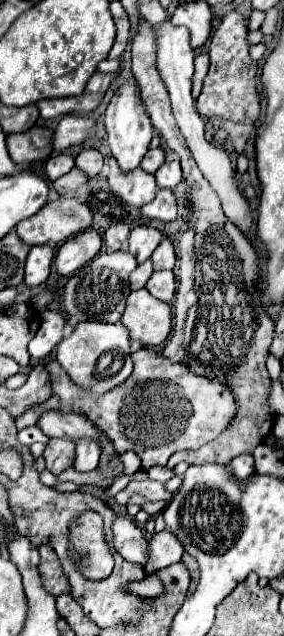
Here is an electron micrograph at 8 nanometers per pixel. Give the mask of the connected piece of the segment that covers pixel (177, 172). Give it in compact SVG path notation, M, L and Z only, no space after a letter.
M178 161L164 163L154 175L156 175L158 187L166 187L166 189L174 189L182 181L182 169Z

